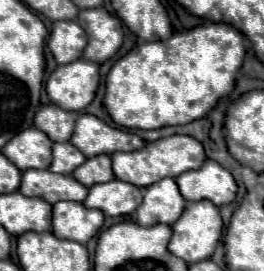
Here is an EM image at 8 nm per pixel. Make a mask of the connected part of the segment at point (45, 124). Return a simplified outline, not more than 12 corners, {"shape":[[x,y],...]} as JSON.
{"shape":[[43,105],[35,127],[51,141],[69,141],[75,113]]}

